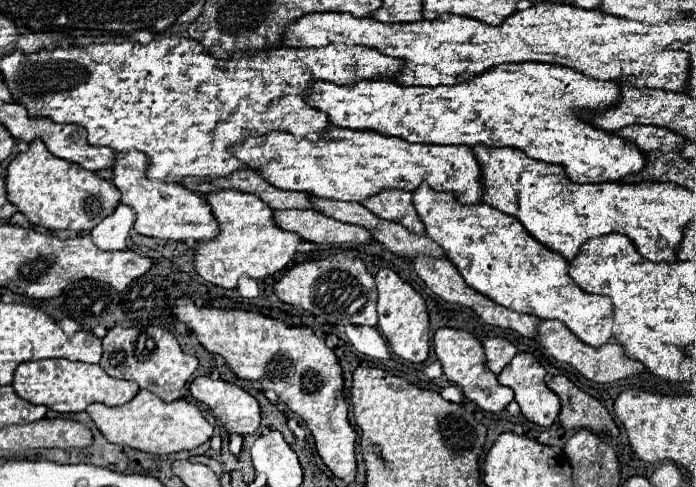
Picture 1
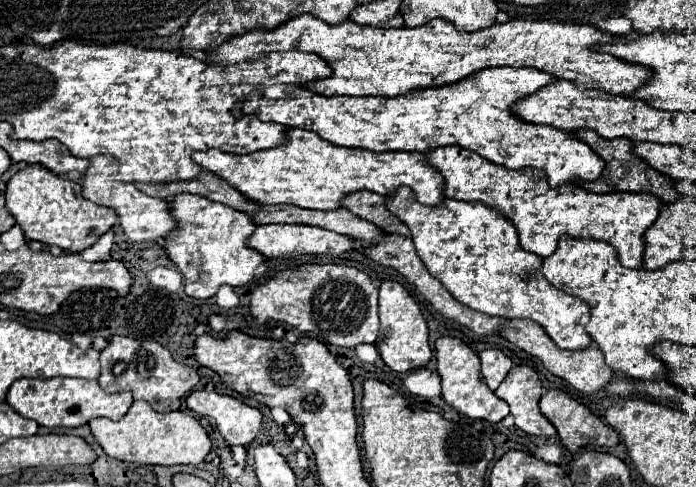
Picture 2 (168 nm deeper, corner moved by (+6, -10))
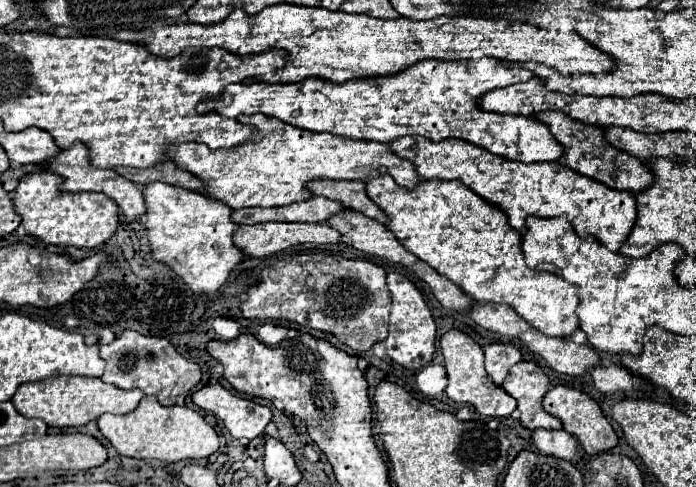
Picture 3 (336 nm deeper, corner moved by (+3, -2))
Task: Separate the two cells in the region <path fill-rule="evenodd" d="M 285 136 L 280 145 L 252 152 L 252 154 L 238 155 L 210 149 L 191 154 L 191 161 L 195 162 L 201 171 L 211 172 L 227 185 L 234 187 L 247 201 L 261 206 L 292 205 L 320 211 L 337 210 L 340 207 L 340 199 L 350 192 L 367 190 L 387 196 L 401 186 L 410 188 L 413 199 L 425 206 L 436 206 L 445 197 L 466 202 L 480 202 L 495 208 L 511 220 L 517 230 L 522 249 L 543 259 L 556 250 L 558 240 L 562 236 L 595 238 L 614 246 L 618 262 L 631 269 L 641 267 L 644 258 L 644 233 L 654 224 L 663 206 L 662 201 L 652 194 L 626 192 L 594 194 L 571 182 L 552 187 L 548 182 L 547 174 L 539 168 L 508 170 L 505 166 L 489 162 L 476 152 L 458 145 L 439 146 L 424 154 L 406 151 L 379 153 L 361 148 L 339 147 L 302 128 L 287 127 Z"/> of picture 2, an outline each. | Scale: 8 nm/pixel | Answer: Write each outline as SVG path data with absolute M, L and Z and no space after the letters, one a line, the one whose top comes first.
M287 127L285 136L280 145L252 154L238 155L210 149L191 154L191 161L195 162L201 171L211 172L227 185L234 187L247 201L261 206L292 205L320 211L337 210L340 207L340 199L350 192L367 190L387 196L401 186L410 188L413 199L425 206L436 206L445 198L442 175L426 162L423 153L406 151L379 153L361 148L339 147L302 128Z
M458 145L439 146L425 152L424 155L426 162L442 175L445 197L466 202L480 202L500 211L514 224L522 249L543 259L556 250L558 240L562 236L595 238L614 246L618 262L622 266L631 269L640 268L644 258L644 233L654 224L663 206L662 201L652 194L626 192L594 194L571 182L552 187L548 182L547 174L539 168L508 170L505 166L489 162L476 152Z

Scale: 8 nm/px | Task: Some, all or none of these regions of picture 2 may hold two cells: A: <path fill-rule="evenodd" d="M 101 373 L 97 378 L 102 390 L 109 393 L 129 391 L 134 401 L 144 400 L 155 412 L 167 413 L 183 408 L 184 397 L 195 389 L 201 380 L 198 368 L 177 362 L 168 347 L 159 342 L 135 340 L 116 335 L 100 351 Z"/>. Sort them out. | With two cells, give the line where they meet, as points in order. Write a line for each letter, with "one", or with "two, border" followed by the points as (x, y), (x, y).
A: one

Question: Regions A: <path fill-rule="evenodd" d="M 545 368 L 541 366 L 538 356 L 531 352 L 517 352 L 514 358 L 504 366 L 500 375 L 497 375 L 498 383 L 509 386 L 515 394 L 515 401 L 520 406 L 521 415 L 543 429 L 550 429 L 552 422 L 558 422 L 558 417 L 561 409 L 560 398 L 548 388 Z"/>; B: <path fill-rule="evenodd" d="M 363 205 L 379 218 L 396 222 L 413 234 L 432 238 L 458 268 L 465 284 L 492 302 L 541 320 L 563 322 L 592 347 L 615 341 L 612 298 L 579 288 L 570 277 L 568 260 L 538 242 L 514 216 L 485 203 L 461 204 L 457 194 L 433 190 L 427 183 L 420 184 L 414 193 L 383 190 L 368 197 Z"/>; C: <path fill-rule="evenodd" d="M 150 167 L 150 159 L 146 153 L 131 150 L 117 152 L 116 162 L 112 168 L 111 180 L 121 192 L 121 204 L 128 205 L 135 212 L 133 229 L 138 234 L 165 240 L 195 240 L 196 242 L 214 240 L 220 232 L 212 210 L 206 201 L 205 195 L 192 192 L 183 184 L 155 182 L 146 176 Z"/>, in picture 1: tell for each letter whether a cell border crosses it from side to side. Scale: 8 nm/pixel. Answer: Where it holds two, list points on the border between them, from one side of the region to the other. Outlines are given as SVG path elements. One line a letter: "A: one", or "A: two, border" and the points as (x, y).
A: one
B: two, border (412, 193), (411, 201), (413, 208), (424, 226), (425, 234)
C: one

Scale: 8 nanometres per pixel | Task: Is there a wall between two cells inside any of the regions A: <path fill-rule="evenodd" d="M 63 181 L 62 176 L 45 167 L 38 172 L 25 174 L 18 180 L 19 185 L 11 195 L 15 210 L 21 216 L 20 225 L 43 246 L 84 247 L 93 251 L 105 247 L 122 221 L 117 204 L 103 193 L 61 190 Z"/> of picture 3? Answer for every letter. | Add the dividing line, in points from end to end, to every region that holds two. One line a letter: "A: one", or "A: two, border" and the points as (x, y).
A: one

